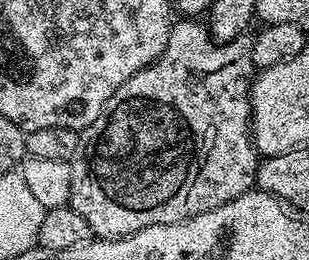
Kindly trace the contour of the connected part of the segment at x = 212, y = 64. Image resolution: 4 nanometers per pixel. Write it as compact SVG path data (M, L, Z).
M182 17L171 26L168 33L168 45L164 45L164 53L155 63L149 63L136 77L128 77L112 97L104 105L100 117L82 128L74 158L69 160L72 169L72 193L69 206L84 221L88 221L88 229L91 236L99 239L122 239L126 235L136 233L140 229L148 229L152 225L168 225L190 219L193 215L204 213L208 209L216 209L255 186L258 174L260 156L254 149L254 141L250 138L250 85L251 76L256 68L250 56L250 43L245 38L228 41L227 43L215 43L211 39L207 24L194 17Z

